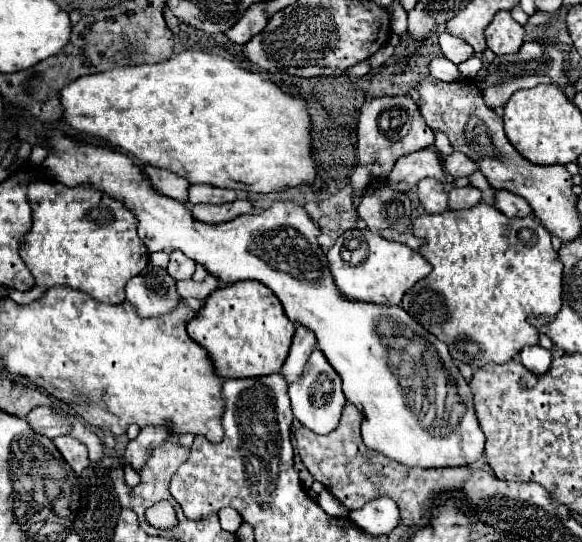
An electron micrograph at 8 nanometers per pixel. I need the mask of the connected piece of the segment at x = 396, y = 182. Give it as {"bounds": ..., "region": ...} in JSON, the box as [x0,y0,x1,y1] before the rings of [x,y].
{"bounds":[387,148,445,192],"region":[[[425,148],[407,156],[401,156],[389,178],[387,184],[391,184],[391,188],[395,188],[397,192],[409,192],[411,188],[417,186],[419,180],[423,178],[437,178],[437,180],[445,180],[445,174],[441,170],[439,158],[435,156],[433,148]]]}

